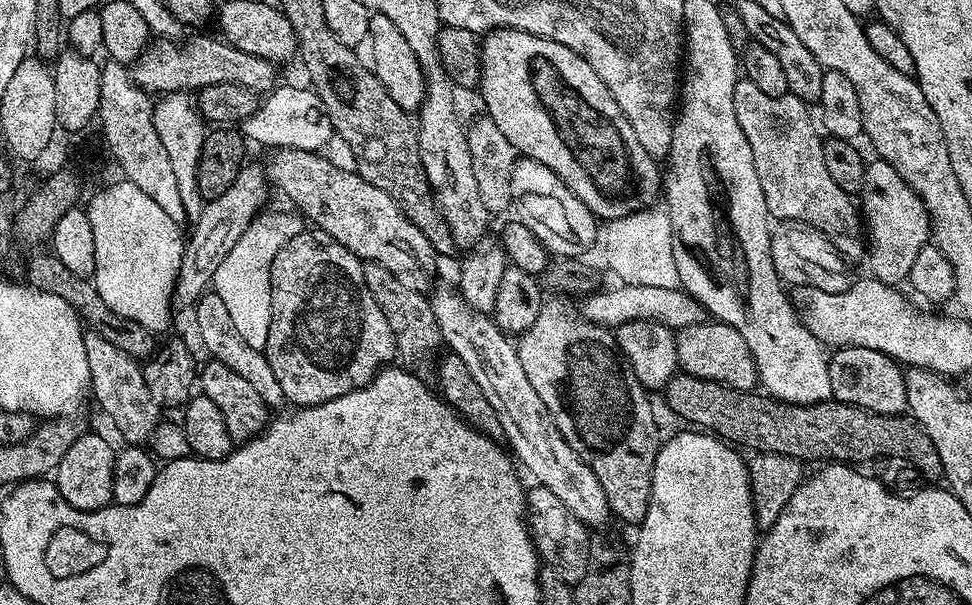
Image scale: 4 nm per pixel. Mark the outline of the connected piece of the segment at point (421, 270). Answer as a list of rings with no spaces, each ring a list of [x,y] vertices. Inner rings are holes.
[[[294,148],[277,149],[267,165],[266,172],[274,183],[282,190],[283,194],[296,205],[294,205],[305,219],[315,222],[313,224],[319,231],[328,233],[342,246],[346,246],[361,261],[367,263],[378,263],[386,267],[400,282],[405,283],[411,289],[427,291],[436,272],[436,260],[438,254],[433,250],[430,240],[422,234],[418,228],[402,213],[401,207],[390,198],[388,194],[363,175],[358,176],[336,164],[326,155],[318,152],[298,150]]]

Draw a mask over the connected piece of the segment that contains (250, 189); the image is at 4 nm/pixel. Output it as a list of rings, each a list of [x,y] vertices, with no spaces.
[[[250,162],[242,166],[230,188],[205,203],[199,218],[193,223],[192,236],[189,235],[186,242],[191,252],[196,252],[196,268],[200,268],[200,280],[207,280],[210,285],[213,283],[222,259],[259,215],[258,207],[266,198],[266,186],[268,178],[265,169]]]

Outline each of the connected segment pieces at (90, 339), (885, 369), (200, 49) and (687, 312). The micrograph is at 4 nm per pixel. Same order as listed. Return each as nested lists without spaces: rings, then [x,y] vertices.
[[[85,331],[84,345],[92,375],[91,395],[96,395],[101,410],[112,419],[112,424],[120,431],[125,445],[147,445],[152,439],[152,431],[161,423],[162,409],[148,393],[143,367],[133,357],[128,356],[126,350],[118,350],[114,342],[106,342],[106,338],[102,338],[102,334],[97,332]]]
[[[849,345],[835,349],[829,355],[830,390],[832,399],[839,404],[864,408],[883,416],[899,416],[908,412],[907,375],[897,361],[884,352],[866,346]]]
[[[216,36],[196,38],[191,42],[190,48],[184,48],[177,41],[167,38],[161,39],[159,43],[160,48],[149,47],[142,58],[131,65],[130,71],[133,80],[144,86],[153,84],[156,88],[164,88],[160,90],[199,90],[214,84],[238,84],[248,88],[248,80],[256,80],[256,76],[260,76],[260,64],[267,61],[240,51]]]
[[[625,284],[616,287],[620,288],[594,296],[589,295],[584,308],[582,306],[583,317],[594,324],[607,328],[617,328],[630,321],[654,320],[668,328],[679,330],[688,325],[701,324],[705,321],[704,307],[683,289]]]

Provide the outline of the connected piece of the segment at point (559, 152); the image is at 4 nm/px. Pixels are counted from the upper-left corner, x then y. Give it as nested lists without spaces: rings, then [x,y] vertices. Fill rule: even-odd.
[[[493,28],[483,37],[480,45],[479,92],[481,98],[484,99],[483,111],[496,123],[498,130],[502,130],[502,134],[506,134],[506,138],[510,138],[510,142],[516,147],[517,153],[521,157],[537,160],[542,162],[544,166],[550,166],[556,174],[563,178],[568,189],[601,221],[607,222],[615,220],[618,216],[639,212],[640,209],[649,207],[661,199],[662,168],[656,165],[659,164],[657,157],[651,156],[646,150],[646,146],[642,146],[642,142],[638,142],[638,134],[634,134],[634,126],[630,126],[626,114],[622,114],[618,102],[614,102],[614,94],[610,94],[606,82],[602,82],[602,78],[598,78],[594,66],[590,66],[590,62],[586,62],[581,56],[574,54],[574,50],[570,50],[553,40],[535,36],[517,28]]]

